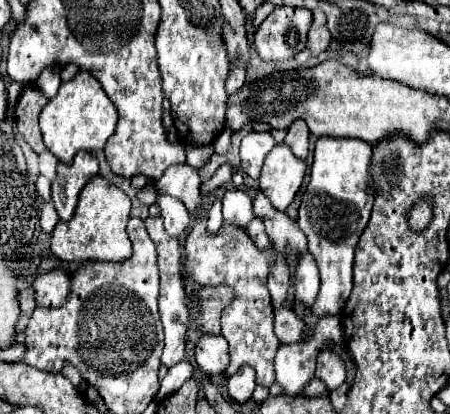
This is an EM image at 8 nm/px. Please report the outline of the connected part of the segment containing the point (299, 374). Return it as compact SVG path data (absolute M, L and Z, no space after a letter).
M337 315L323 317L307 339L279 347L275 355L275 375L285 395L299 397L311 383L315 377L317 353L327 341L343 341L341 321Z

